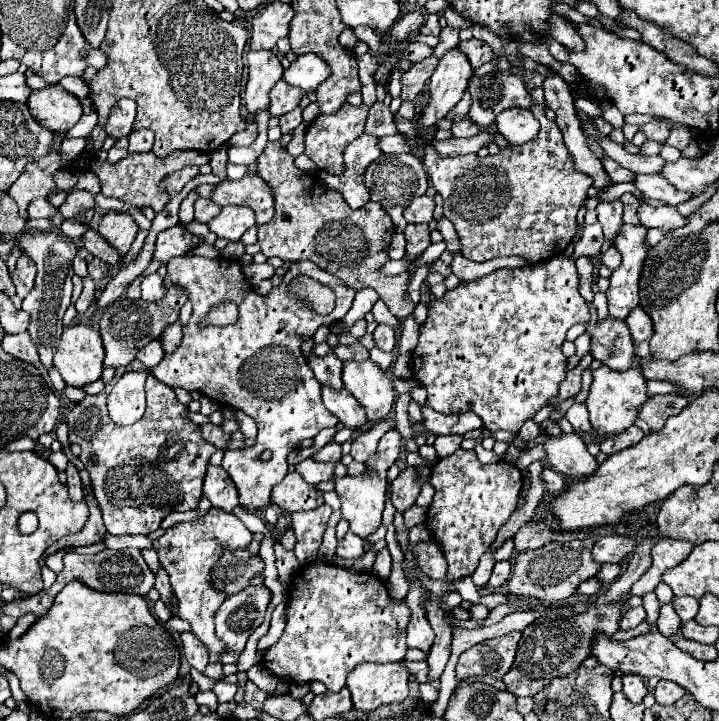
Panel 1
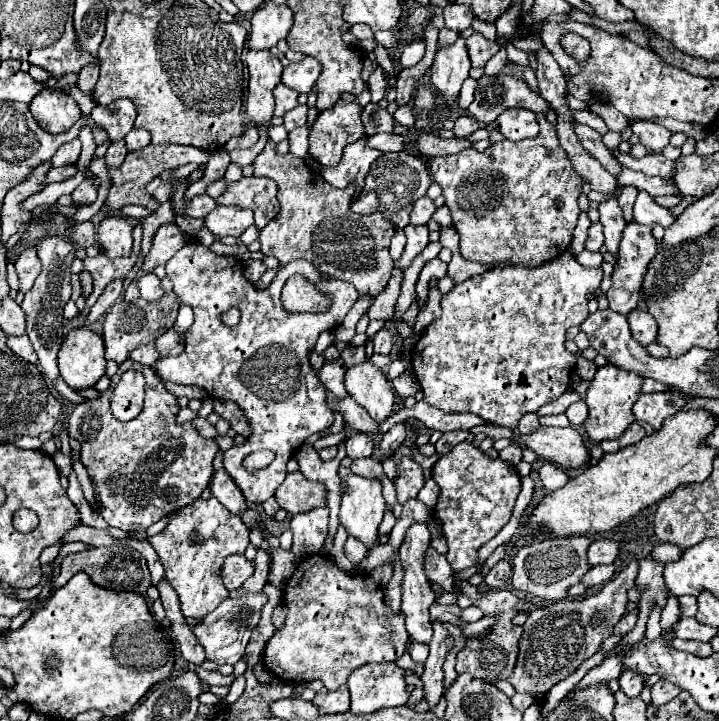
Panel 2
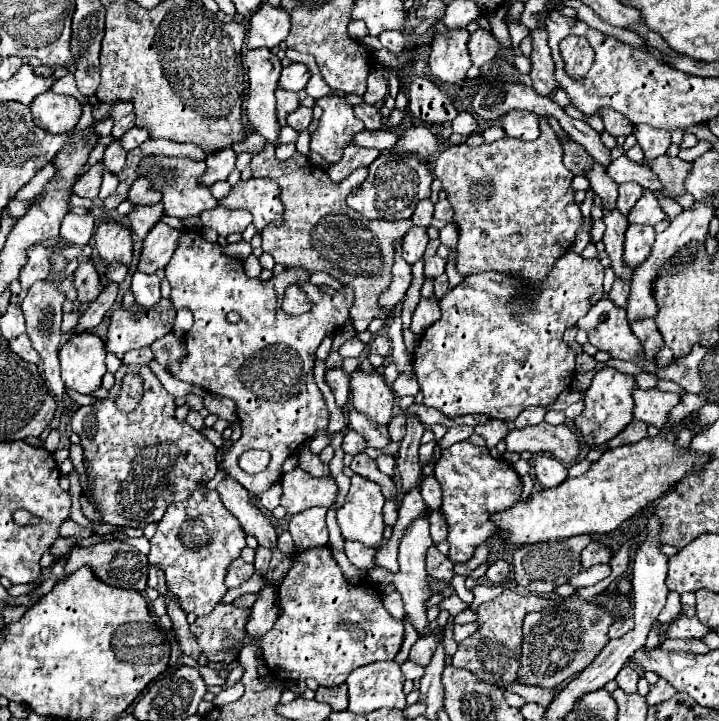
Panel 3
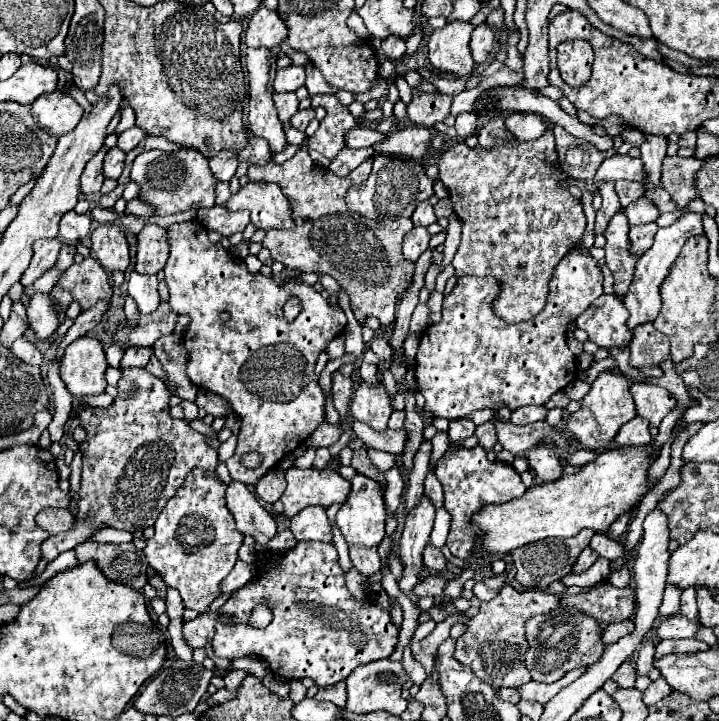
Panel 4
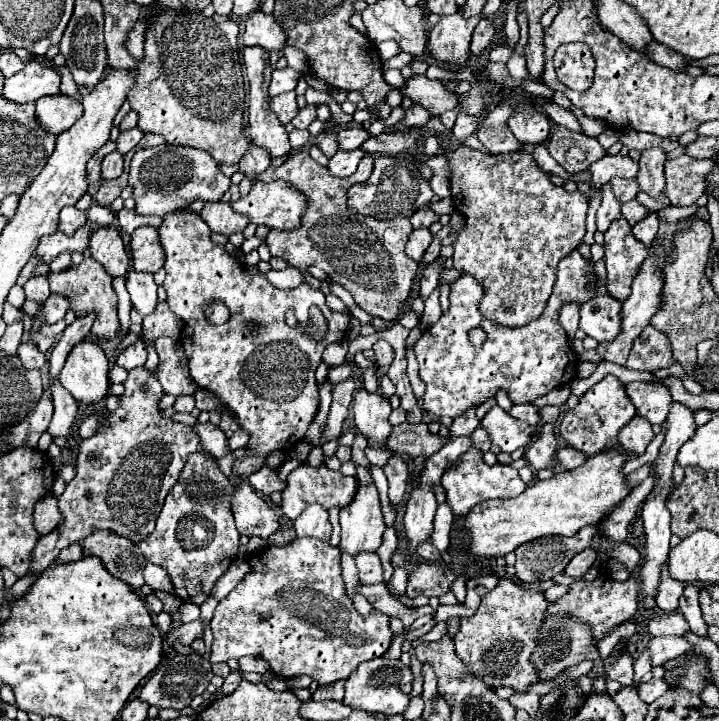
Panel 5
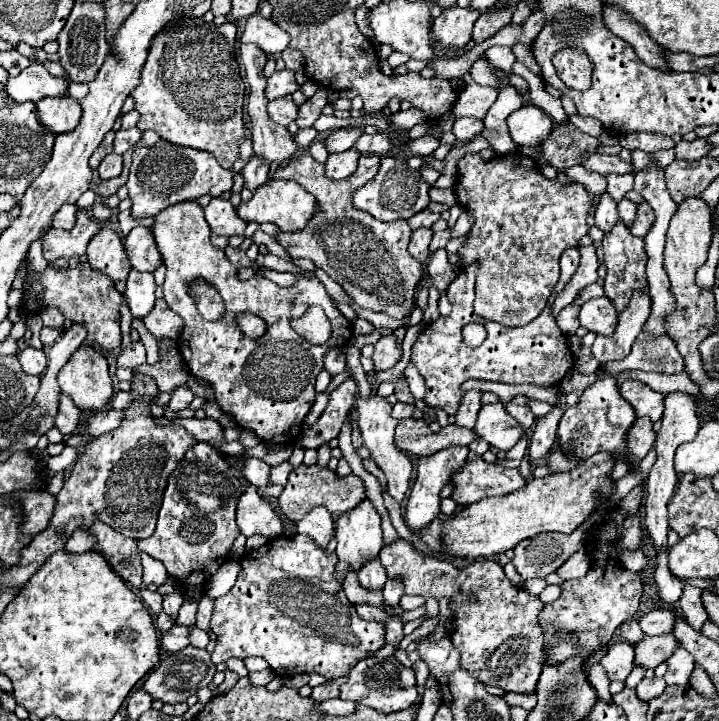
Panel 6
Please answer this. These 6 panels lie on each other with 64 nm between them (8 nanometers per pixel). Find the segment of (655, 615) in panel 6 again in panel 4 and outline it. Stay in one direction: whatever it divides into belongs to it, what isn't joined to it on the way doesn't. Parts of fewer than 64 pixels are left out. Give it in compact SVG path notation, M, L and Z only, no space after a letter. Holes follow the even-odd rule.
M674 614L668 618L662 618L656 626L658 638L692 638L698 630L696 622L690 622L682 614Z

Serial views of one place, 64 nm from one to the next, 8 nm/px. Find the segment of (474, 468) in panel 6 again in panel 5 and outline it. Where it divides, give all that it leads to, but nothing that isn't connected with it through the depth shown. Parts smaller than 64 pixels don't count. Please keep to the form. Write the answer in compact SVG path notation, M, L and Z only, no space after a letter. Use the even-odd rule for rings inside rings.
M470 448L460 462L456 462L448 472L442 476L442 488L446 490L446 502L452 506L456 516L464 516L468 510L472 510L476 504L490 500L490 498L514 498L520 492L524 492L526 484L518 476L518 470L504 466L504 464L494 464L488 466L482 460L482 452L476 448Z

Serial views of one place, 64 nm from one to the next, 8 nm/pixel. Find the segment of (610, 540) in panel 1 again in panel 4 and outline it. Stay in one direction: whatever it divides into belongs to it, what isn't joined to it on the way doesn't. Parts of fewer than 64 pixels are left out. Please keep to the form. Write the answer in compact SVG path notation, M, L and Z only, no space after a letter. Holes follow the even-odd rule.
M584 548L576 560L576 566L572 568L572 574L580 574L580 572L588 570L596 562L596 558L598 558L598 552L594 552L592 548Z

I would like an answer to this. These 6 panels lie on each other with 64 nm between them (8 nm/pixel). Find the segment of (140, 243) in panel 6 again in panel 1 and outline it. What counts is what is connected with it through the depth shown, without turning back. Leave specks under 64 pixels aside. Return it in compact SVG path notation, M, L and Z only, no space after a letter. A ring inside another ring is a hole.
M176 224L176 226L158 234L152 260L166 264L170 258L180 256L180 254L184 254L196 246L198 246L198 238L194 234L190 234L186 228Z

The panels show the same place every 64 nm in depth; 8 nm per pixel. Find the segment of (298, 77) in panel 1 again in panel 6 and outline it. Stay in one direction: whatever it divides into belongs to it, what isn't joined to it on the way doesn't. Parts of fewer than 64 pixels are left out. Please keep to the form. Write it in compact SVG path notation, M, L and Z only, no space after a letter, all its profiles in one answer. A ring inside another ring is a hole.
M280 70L274 72L268 78L268 86L266 86L266 98L268 100L276 100L276 98L284 98L290 96L298 90L300 86L294 80L294 72L292 70Z

